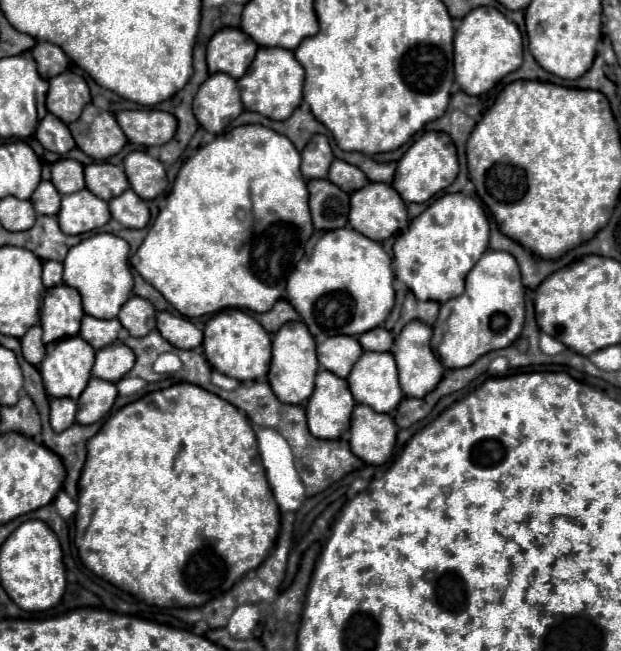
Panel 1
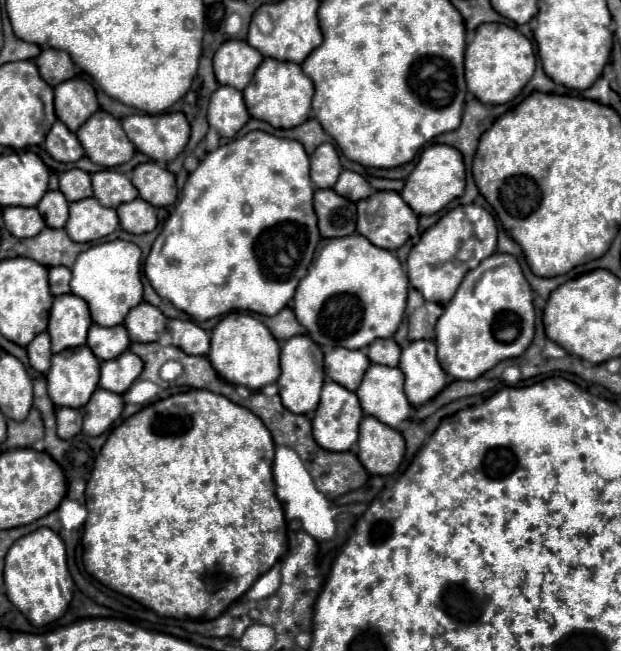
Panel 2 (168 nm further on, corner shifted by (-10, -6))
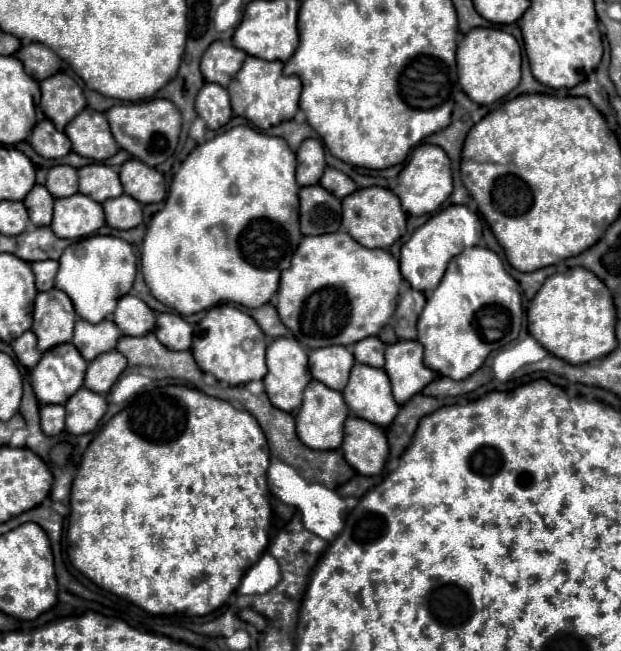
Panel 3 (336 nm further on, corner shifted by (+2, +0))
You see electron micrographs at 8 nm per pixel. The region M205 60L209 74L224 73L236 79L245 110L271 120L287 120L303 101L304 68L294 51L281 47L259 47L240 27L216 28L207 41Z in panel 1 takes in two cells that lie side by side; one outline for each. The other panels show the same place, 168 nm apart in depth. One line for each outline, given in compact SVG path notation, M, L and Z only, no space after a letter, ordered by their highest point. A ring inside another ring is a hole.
M240 27L216 28L207 41L205 60L209 74L224 73L238 81L248 71L258 49L258 43Z
M259 47L248 71L237 81L245 110L271 120L287 120L303 101L304 68L294 51L281 47Z

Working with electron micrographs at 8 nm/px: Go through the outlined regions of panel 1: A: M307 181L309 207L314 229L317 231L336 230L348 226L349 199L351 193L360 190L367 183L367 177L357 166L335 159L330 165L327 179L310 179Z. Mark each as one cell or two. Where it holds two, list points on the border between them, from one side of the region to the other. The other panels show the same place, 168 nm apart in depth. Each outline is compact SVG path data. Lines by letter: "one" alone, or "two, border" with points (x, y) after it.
A: two, border (326, 179), (341, 187), (349, 195)

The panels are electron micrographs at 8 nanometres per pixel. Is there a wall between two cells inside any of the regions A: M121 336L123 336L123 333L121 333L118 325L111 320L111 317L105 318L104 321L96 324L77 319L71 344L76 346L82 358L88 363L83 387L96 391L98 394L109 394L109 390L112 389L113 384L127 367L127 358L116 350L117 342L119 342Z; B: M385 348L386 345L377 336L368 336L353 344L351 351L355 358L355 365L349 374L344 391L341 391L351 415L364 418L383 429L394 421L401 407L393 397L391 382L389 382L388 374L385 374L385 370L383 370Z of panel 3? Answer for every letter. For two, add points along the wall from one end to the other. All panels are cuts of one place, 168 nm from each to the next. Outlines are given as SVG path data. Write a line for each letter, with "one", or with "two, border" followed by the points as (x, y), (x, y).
A: two, border (115, 349), (104, 351), (87, 362)
B: two, border (355, 363), (367, 363), (382, 368)

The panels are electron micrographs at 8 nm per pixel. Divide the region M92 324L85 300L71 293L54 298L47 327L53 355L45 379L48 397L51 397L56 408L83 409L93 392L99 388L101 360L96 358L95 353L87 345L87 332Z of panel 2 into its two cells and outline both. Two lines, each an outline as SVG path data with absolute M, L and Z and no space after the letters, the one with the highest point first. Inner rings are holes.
M71 293L56 296L47 327L53 354L87 345L87 332L92 324L85 300Z
M88 345L77 348L66 348L63 352L52 355L51 367L45 375L48 397L51 397L56 408L79 408L89 402L92 394L99 388L101 360L96 358Z

